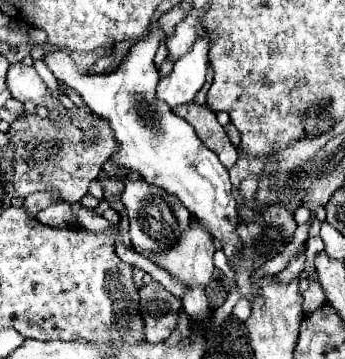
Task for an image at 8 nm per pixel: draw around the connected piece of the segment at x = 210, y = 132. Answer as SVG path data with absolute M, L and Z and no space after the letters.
M182 104L178 108L174 108L174 112L182 118L186 118L190 122L190 126L196 130L198 138L212 150L216 152L216 156L220 158L220 162L230 168L232 164L236 164L238 160L238 152L236 148L230 144L228 134L224 132L224 128L218 124L216 114L206 106L206 104Z

